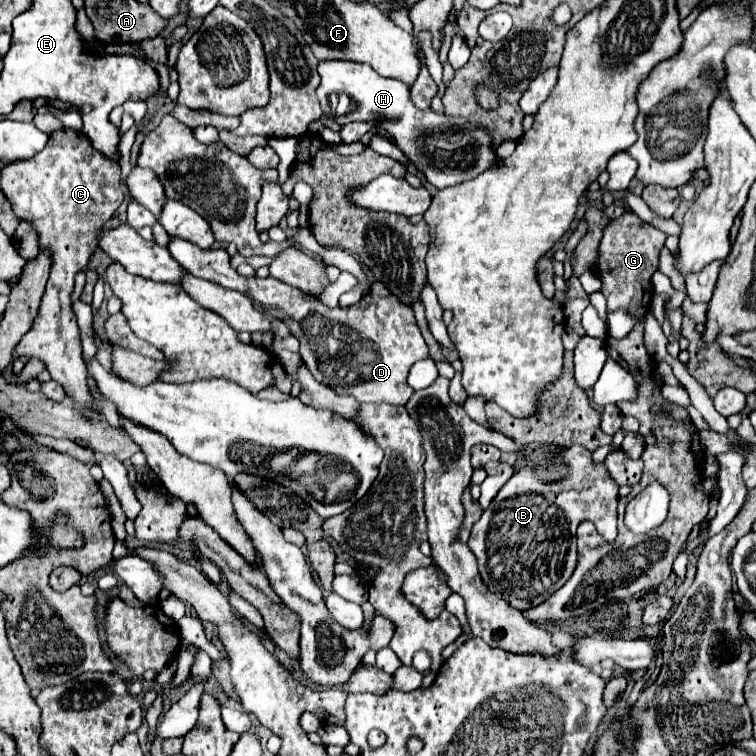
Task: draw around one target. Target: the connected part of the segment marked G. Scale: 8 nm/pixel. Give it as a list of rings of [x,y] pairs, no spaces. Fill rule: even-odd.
[[[623,214],[611,220],[599,242],[599,258],[595,262],[595,276],[603,282],[601,292],[607,298],[607,310],[625,308],[633,318],[645,316],[647,304],[651,304],[651,274],[657,270],[659,264],[659,250],[665,244],[667,234],[657,230],[651,224],[641,222],[635,214]]]

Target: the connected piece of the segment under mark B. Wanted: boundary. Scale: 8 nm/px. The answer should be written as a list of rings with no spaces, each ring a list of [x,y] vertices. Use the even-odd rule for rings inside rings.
[[[571,446],[557,450],[553,454],[555,462],[561,462],[569,474],[563,480],[557,482],[543,482],[541,474],[545,464],[529,462],[523,468],[519,468],[511,480],[497,492],[497,498],[489,504],[489,508],[483,510],[481,518],[471,528],[469,548],[475,554],[479,562],[479,574],[489,590],[495,594],[501,594],[505,602],[509,602],[513,608],[525,612],[531,606],[539,606],[549,598],[553,592],[557,592],[571,576],[575,564],[577,564],[577,544],[575,544],[575,530],[581,522],[589,520],[595,524],[599,534],[605,540],[613,540],[617,536],[617,500],[619,500],[619,486],[609,476],[605,464],[593,464],[591,452],[583,446]]]

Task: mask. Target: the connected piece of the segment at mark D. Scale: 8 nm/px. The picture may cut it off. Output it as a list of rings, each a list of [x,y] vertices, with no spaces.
[[[171,238],[171,256],[193,276],[217,282],[225,288],[239,290],[259,300],[275,318],[285,320],[291,334],[301,342],[299,354],[317,382],[329,386],[337,394],[349,394],[357,402],[385,402],[405,406],[413,396],[413,388],[407,384],[409,368],[429,356],[427,344],[421,336],[413,310],[405,306],[395,294],[389,294],[387,286],[373,282],[371,292],[357,304],[347,308],[327,308],[315,298],[303,296],[297,288],[277,278],[243,278],[231,266],[227,250],[213,248],[201,250],[181,238]]]

